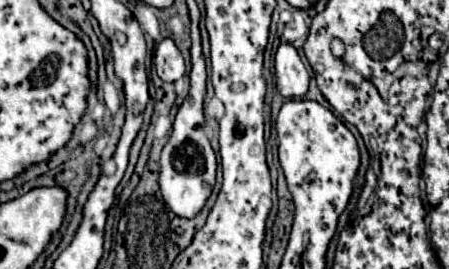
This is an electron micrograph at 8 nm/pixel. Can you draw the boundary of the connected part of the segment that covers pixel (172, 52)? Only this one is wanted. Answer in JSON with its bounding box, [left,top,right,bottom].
[154,43,184,81]

